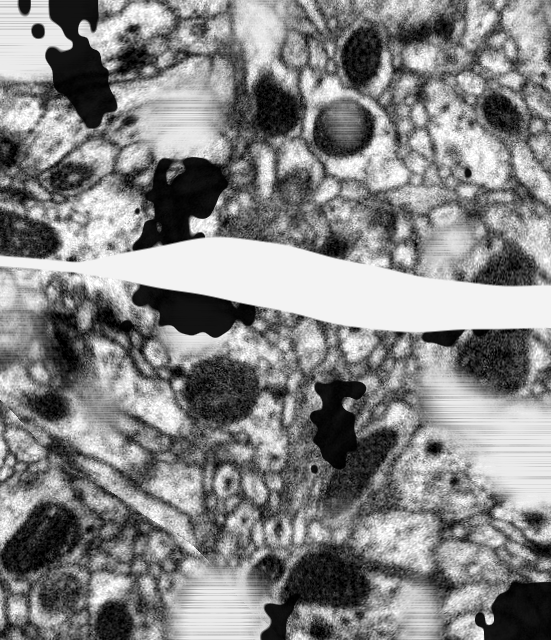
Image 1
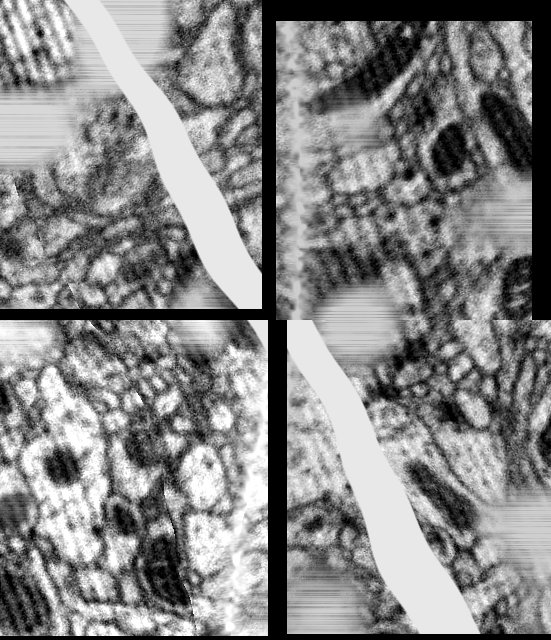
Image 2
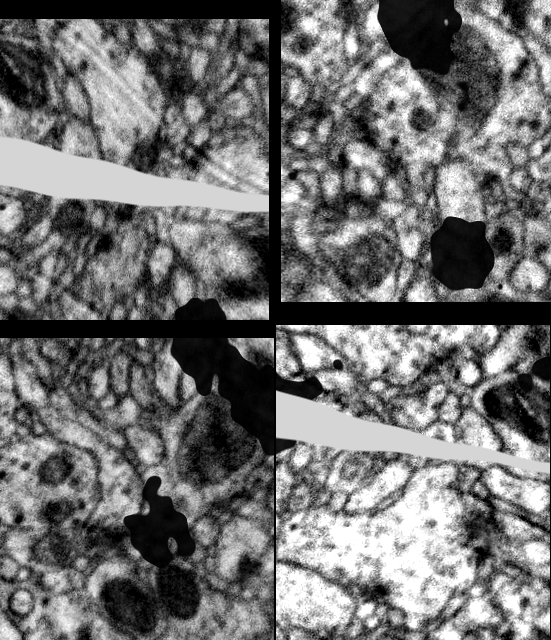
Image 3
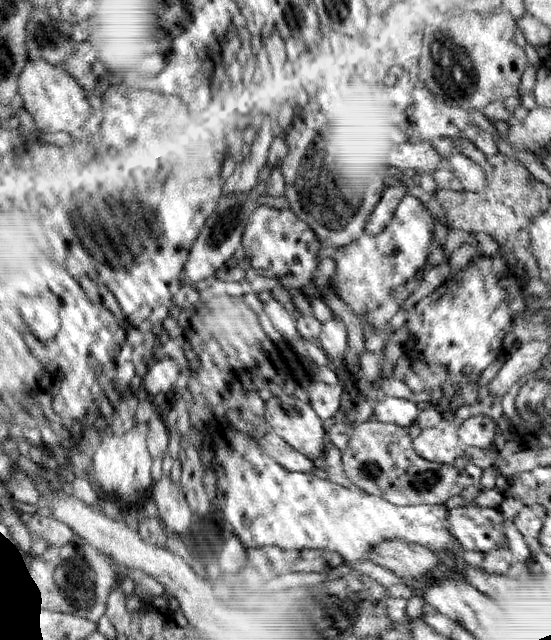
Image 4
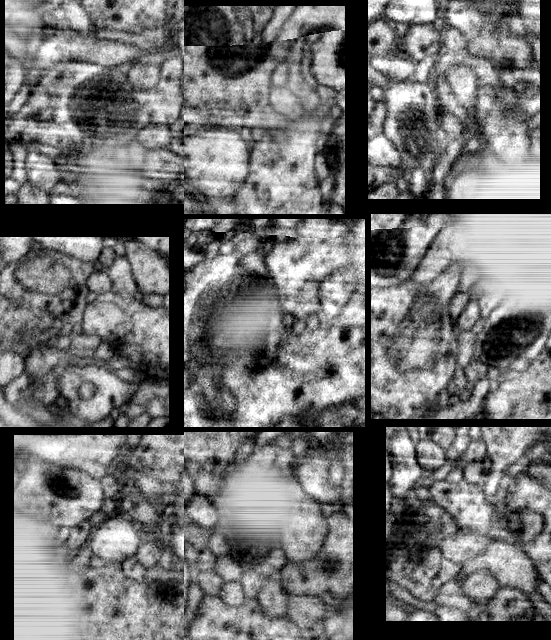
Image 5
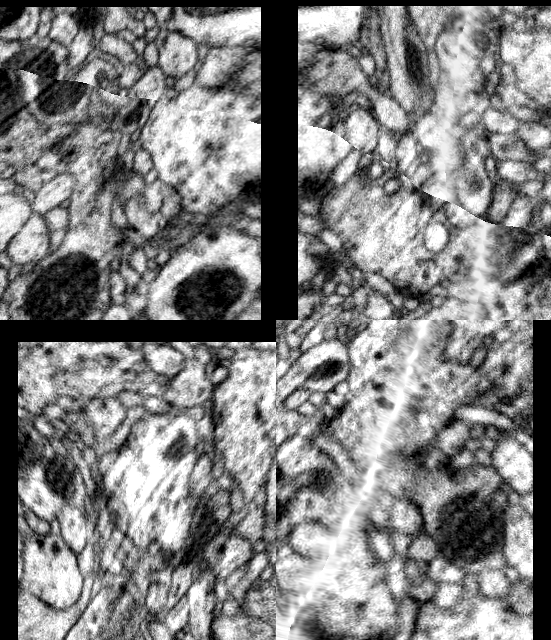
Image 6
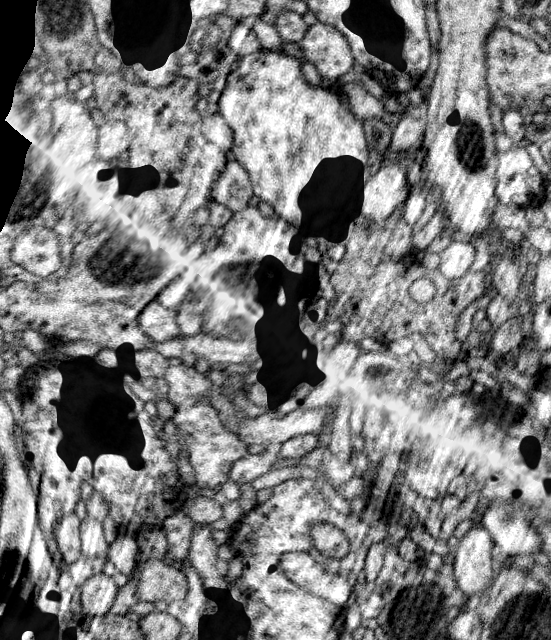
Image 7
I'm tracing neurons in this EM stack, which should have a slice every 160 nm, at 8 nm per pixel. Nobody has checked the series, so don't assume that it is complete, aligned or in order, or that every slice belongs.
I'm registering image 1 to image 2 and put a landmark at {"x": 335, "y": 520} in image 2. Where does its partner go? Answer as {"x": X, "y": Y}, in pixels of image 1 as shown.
{"x": 45, "y": 191}

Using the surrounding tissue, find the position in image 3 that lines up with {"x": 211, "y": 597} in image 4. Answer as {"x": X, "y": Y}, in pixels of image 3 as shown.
{"x": 195, "y": 39}

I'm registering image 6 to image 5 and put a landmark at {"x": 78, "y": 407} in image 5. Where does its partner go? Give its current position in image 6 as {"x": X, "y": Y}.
{"x": 126, "y": 220}

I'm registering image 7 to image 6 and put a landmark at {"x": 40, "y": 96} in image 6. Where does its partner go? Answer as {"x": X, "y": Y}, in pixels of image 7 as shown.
{"x": 105, "y": 16}

